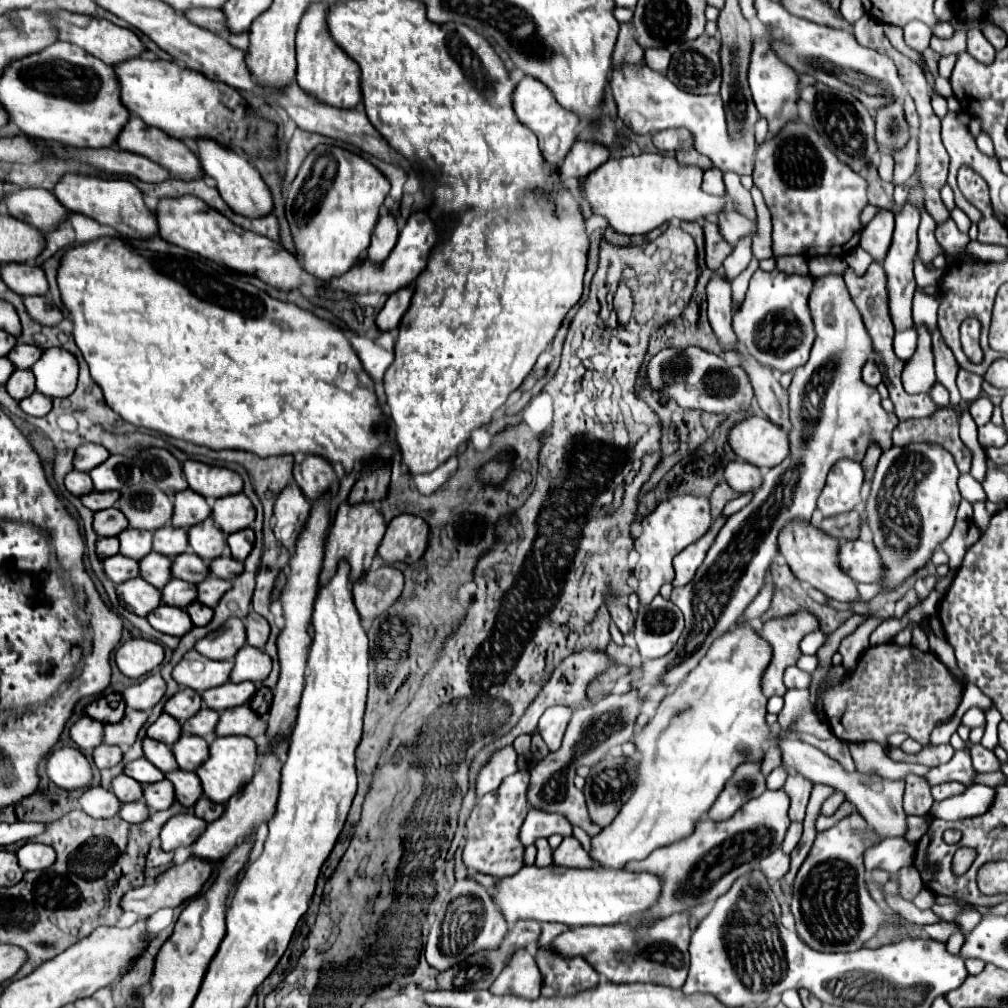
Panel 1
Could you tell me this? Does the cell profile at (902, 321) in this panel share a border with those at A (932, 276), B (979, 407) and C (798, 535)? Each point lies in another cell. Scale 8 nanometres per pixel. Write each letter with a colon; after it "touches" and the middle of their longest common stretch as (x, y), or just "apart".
A: touches (913, 271)
B: apart
C: apart

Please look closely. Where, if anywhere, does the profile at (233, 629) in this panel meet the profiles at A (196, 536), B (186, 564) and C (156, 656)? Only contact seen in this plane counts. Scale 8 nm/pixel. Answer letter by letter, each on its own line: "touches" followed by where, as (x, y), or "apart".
A: apart
B: apart
C: apart

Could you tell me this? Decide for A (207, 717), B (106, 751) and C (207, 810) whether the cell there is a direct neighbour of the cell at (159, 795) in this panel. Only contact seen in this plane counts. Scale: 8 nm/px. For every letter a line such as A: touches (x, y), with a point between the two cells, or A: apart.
A: apart
B: apart
C: apart

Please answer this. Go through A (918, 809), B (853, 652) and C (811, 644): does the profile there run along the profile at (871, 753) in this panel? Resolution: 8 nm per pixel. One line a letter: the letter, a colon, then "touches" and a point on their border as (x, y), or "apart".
A: touches (914, 774)
B: apart
C: apart

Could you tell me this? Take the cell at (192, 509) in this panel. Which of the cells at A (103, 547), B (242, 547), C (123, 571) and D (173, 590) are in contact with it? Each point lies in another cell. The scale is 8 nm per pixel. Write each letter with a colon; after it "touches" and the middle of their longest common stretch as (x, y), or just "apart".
A: apart
B: apart
C: apart
D: apart

